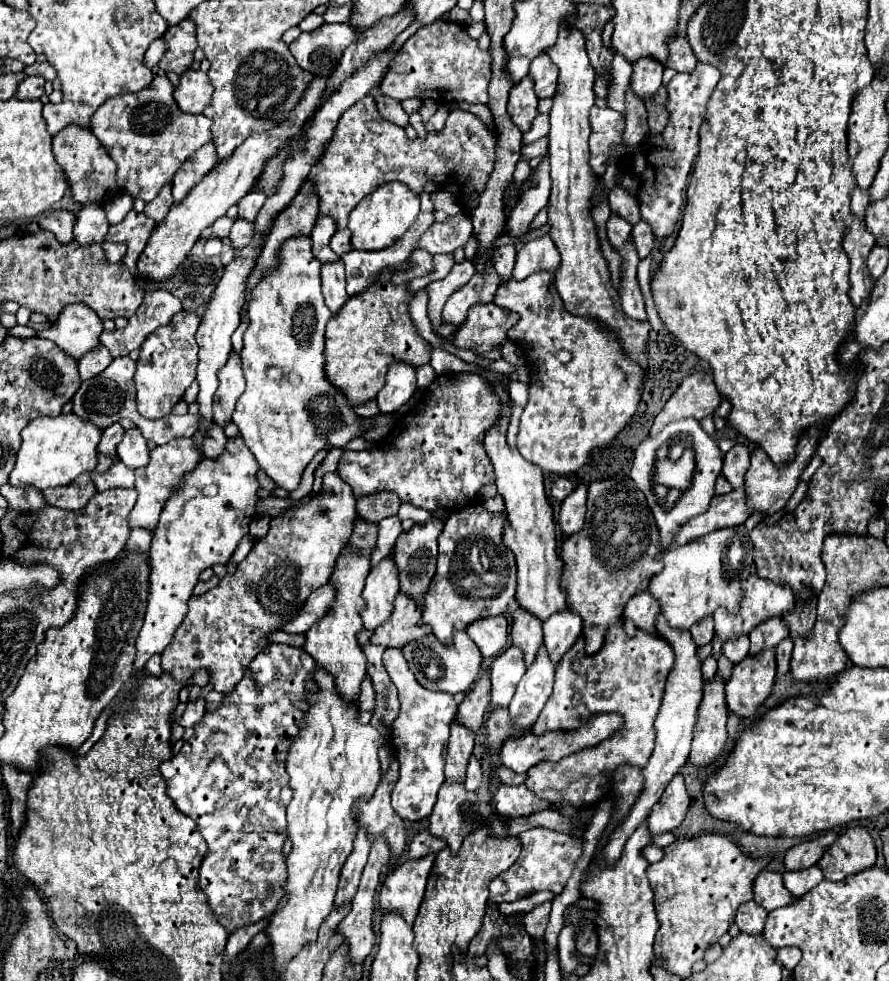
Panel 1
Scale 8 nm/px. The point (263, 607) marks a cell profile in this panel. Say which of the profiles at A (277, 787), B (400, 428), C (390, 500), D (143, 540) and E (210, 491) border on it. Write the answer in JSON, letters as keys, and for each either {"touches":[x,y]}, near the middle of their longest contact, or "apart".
{"A":{"touches":[246,669]},"B":{"touches":[347,484]},"C":{"touches":[356,508]},"D":"apart","E":{"touches":[179,625]}}

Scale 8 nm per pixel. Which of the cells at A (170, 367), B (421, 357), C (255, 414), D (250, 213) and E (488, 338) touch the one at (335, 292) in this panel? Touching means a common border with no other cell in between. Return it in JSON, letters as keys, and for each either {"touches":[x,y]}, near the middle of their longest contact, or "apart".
{"A":"apart","B":{"touches":[342,306]},"C":{"touches":[322,292]},"D":"apart","E":"apart"}

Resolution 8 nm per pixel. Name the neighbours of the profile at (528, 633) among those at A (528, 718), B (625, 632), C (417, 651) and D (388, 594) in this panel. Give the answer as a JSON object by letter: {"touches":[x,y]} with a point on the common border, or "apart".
{"A":{"touches":[535,655]},"B":"apart","C":"apart","D":"apart"}

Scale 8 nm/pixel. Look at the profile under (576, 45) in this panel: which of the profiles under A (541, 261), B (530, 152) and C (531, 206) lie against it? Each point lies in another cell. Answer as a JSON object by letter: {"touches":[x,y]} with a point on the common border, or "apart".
{"A":{"touches":[557,250]},"B":{"touches":[549,143]},"C":{"touches":[550,178]}}

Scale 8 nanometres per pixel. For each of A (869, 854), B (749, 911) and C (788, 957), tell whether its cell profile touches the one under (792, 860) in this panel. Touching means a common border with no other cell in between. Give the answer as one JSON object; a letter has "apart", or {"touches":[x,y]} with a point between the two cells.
{"A":{"touches":[828,848]},"B":"apart","C":"apart"}

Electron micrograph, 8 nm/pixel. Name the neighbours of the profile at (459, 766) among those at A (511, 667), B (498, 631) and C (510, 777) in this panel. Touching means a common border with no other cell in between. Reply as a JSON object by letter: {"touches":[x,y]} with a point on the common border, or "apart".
{"A":"apart","B":"apart","C":"apart"}

